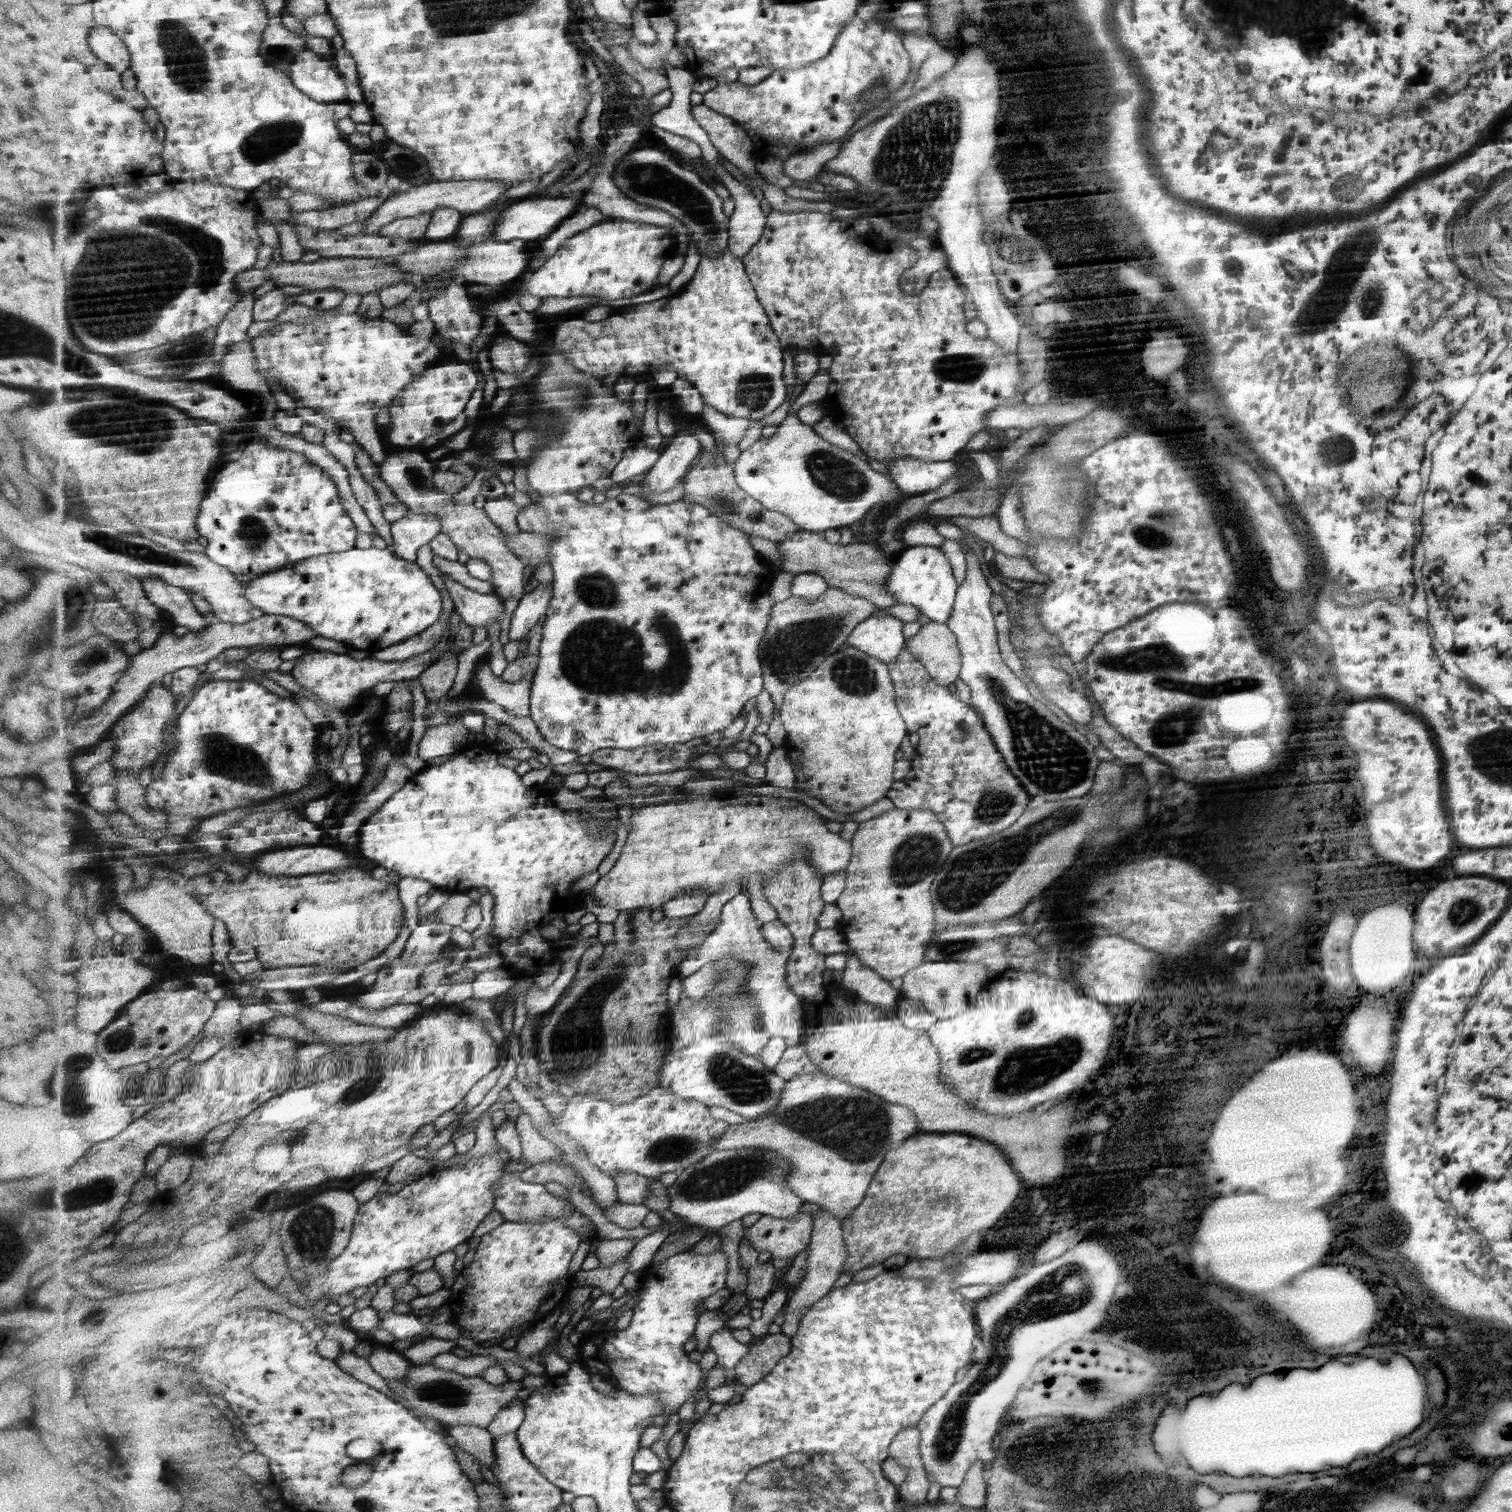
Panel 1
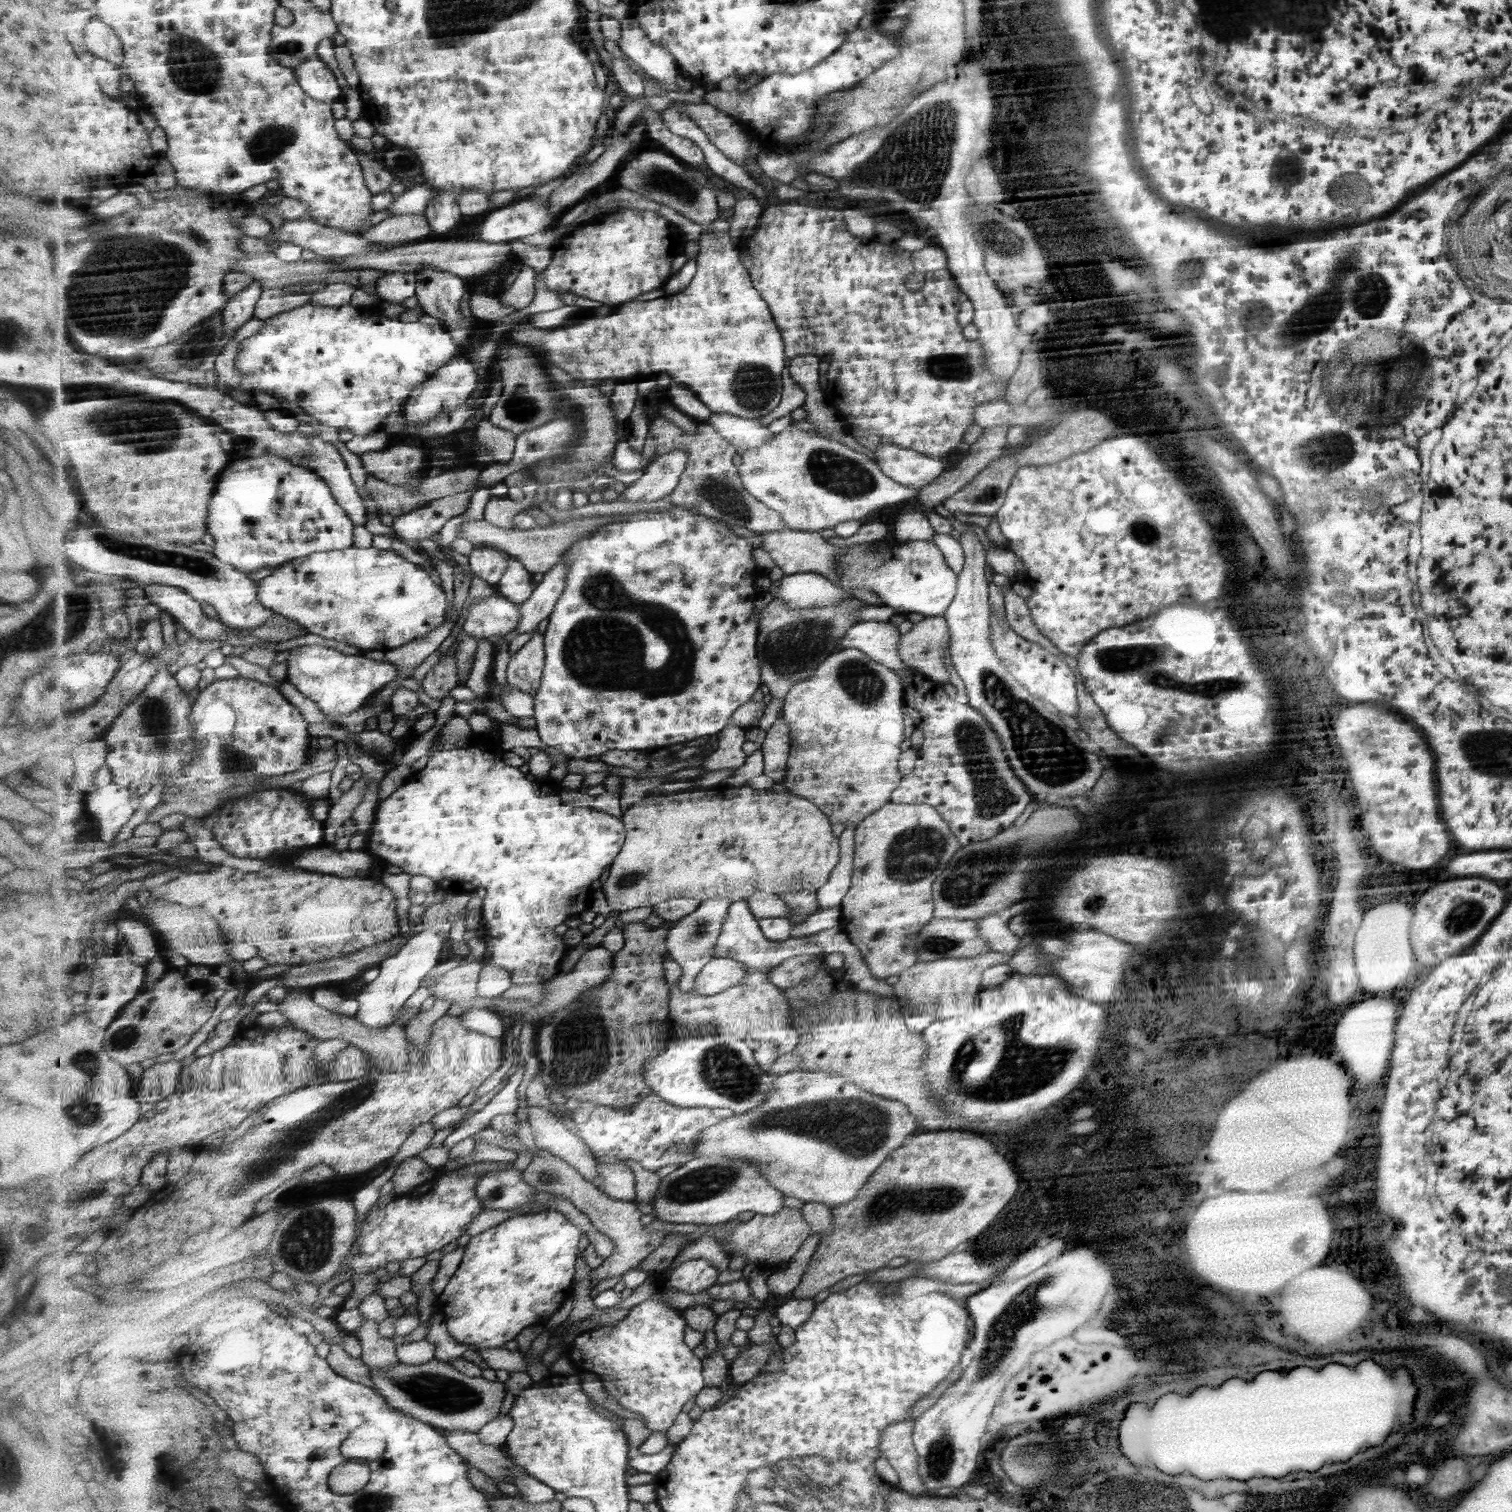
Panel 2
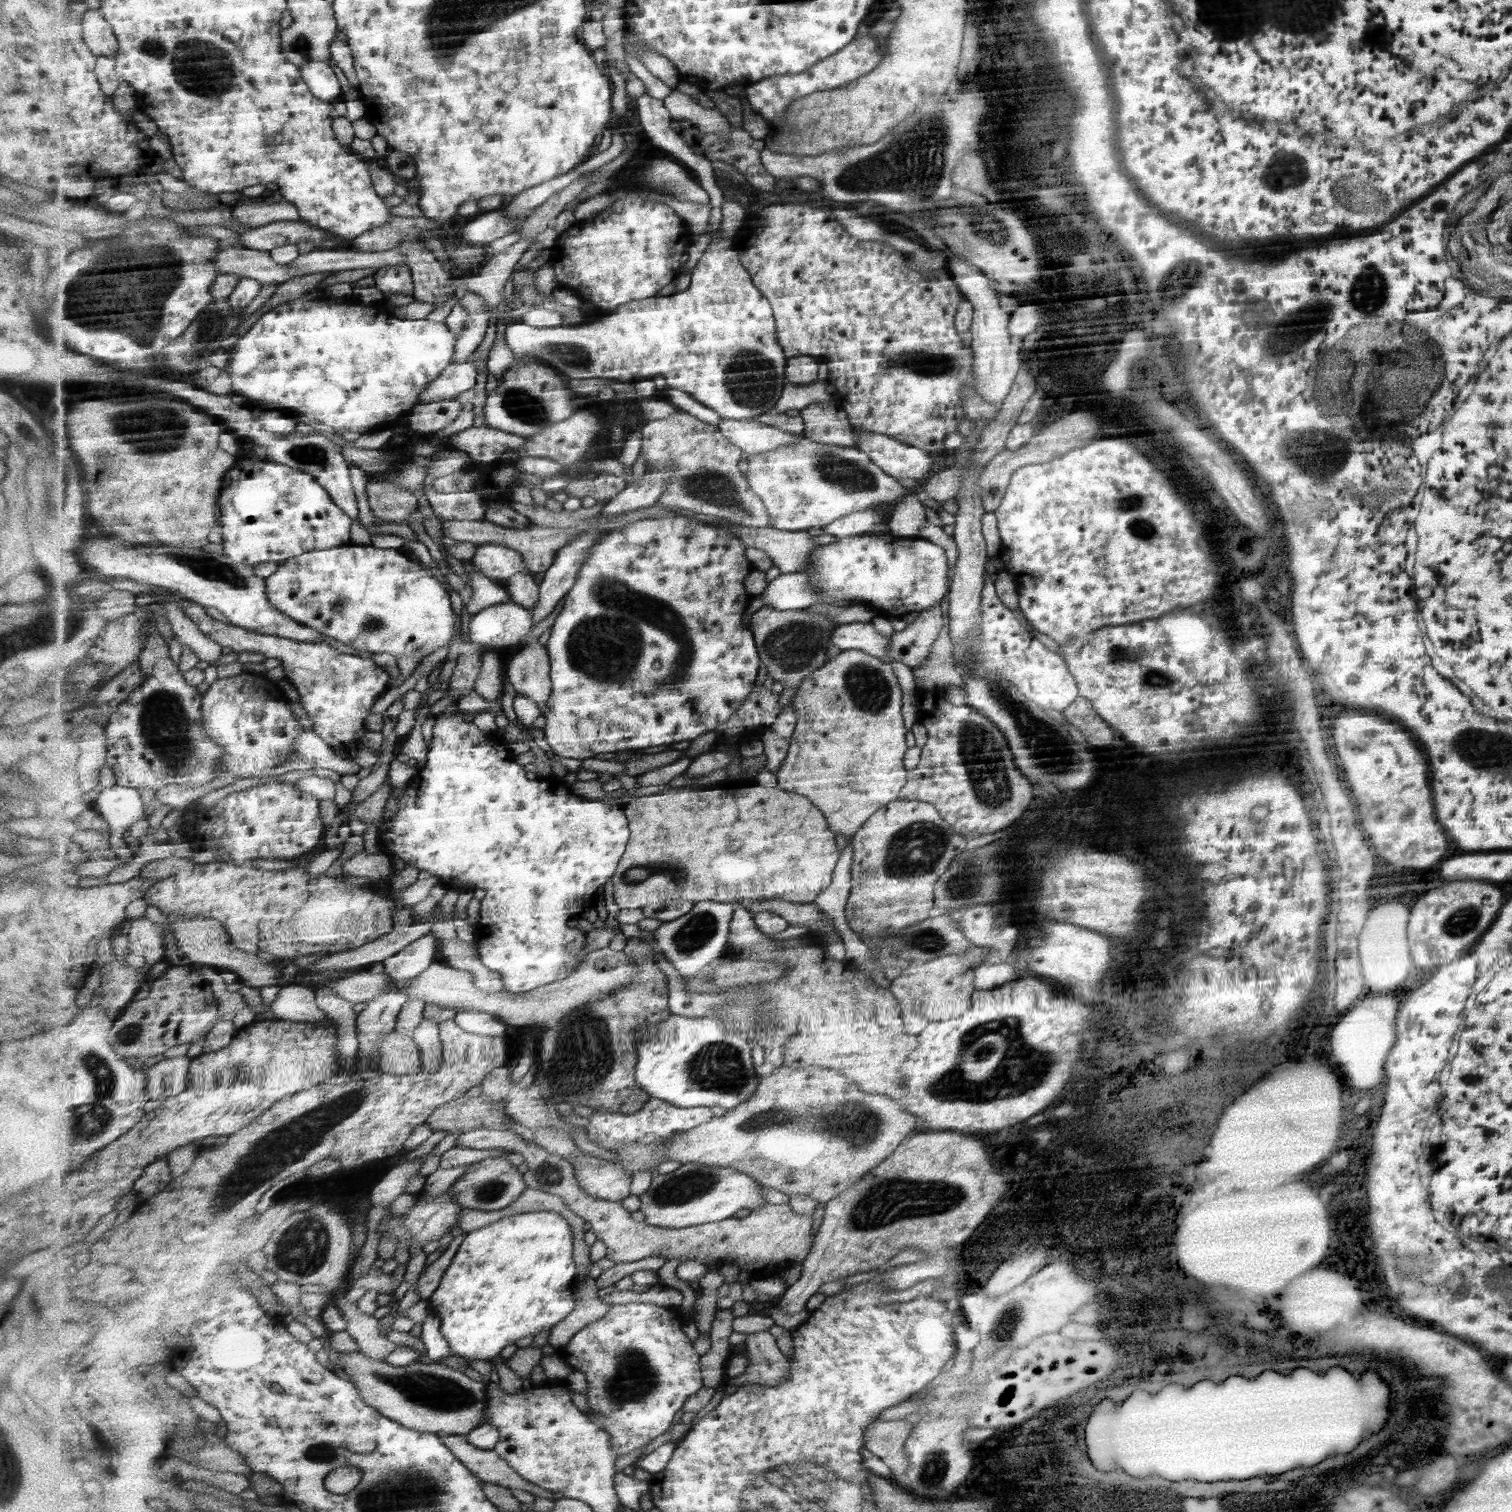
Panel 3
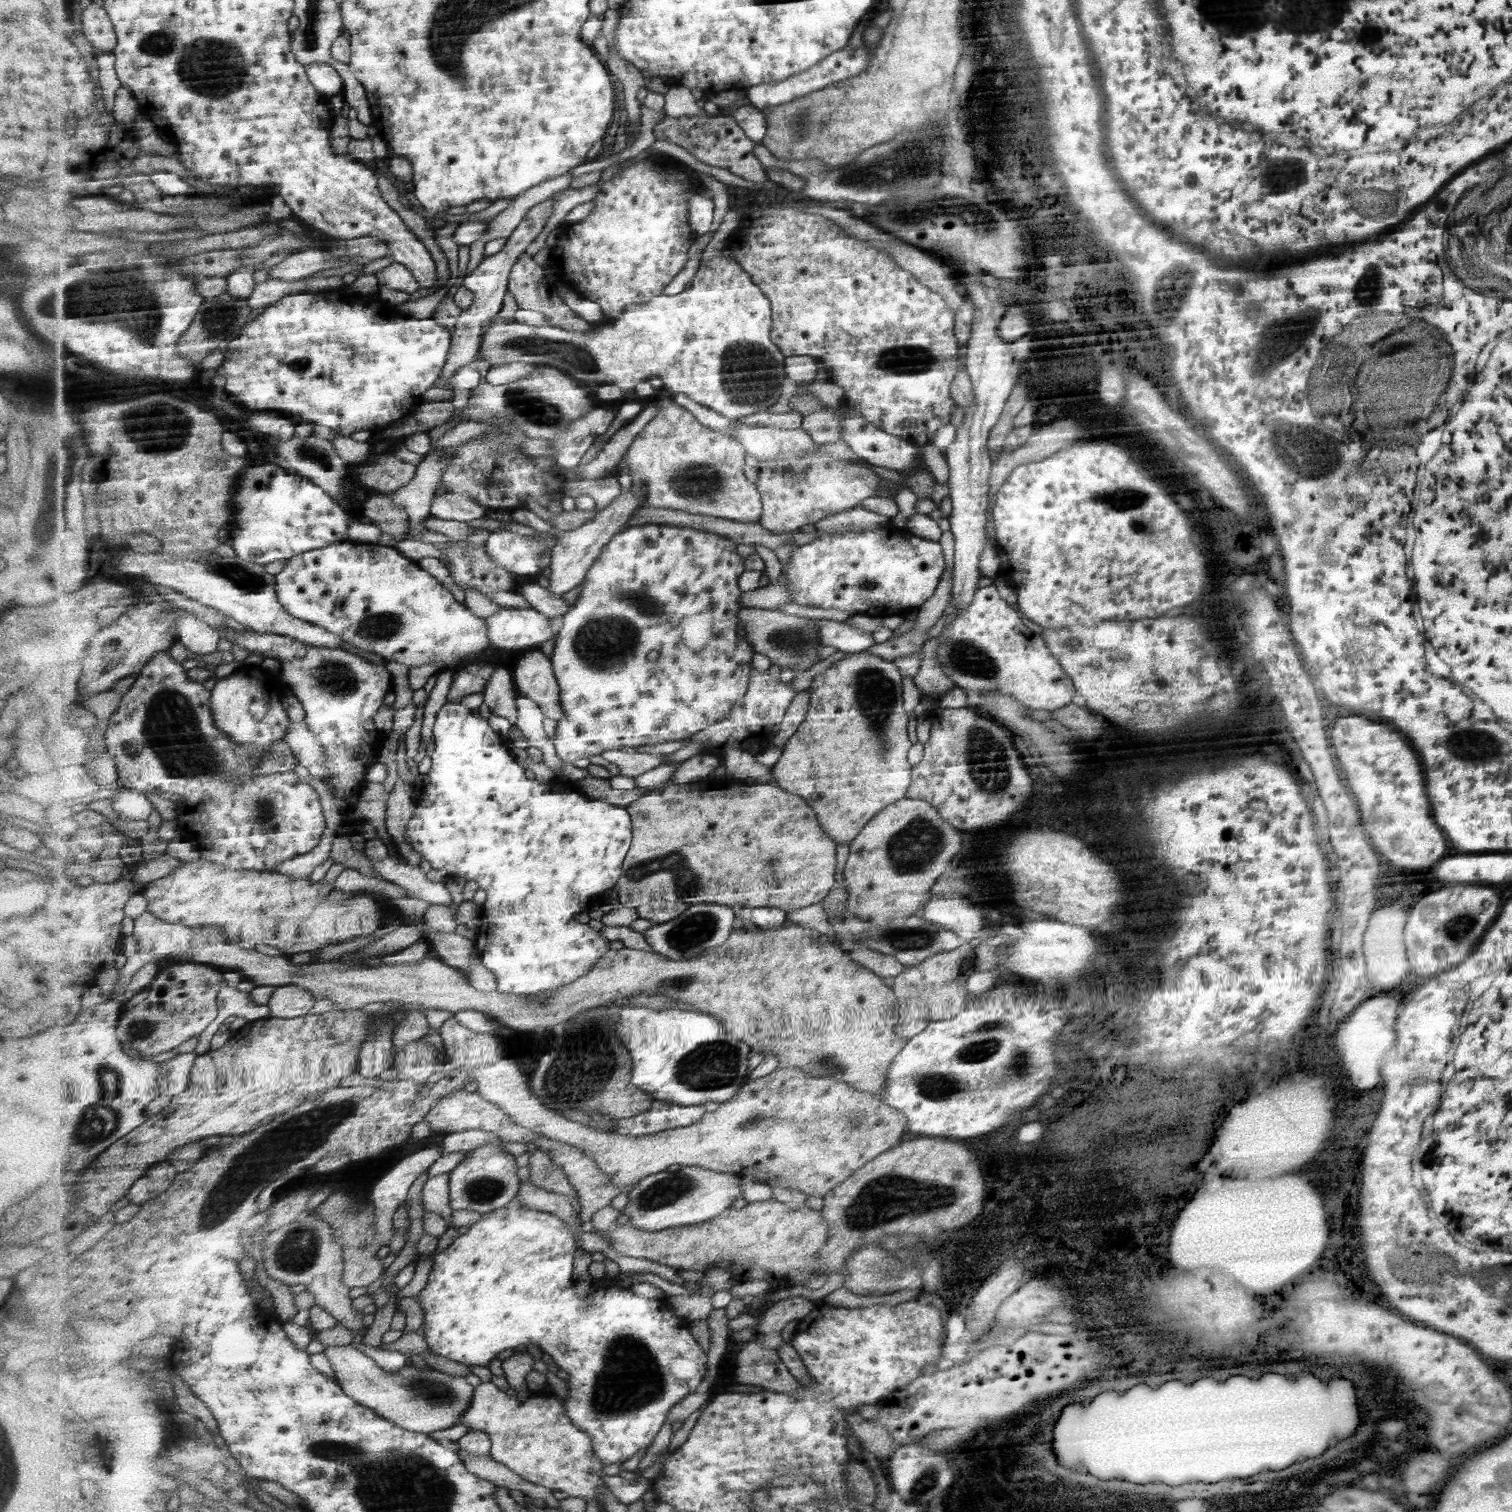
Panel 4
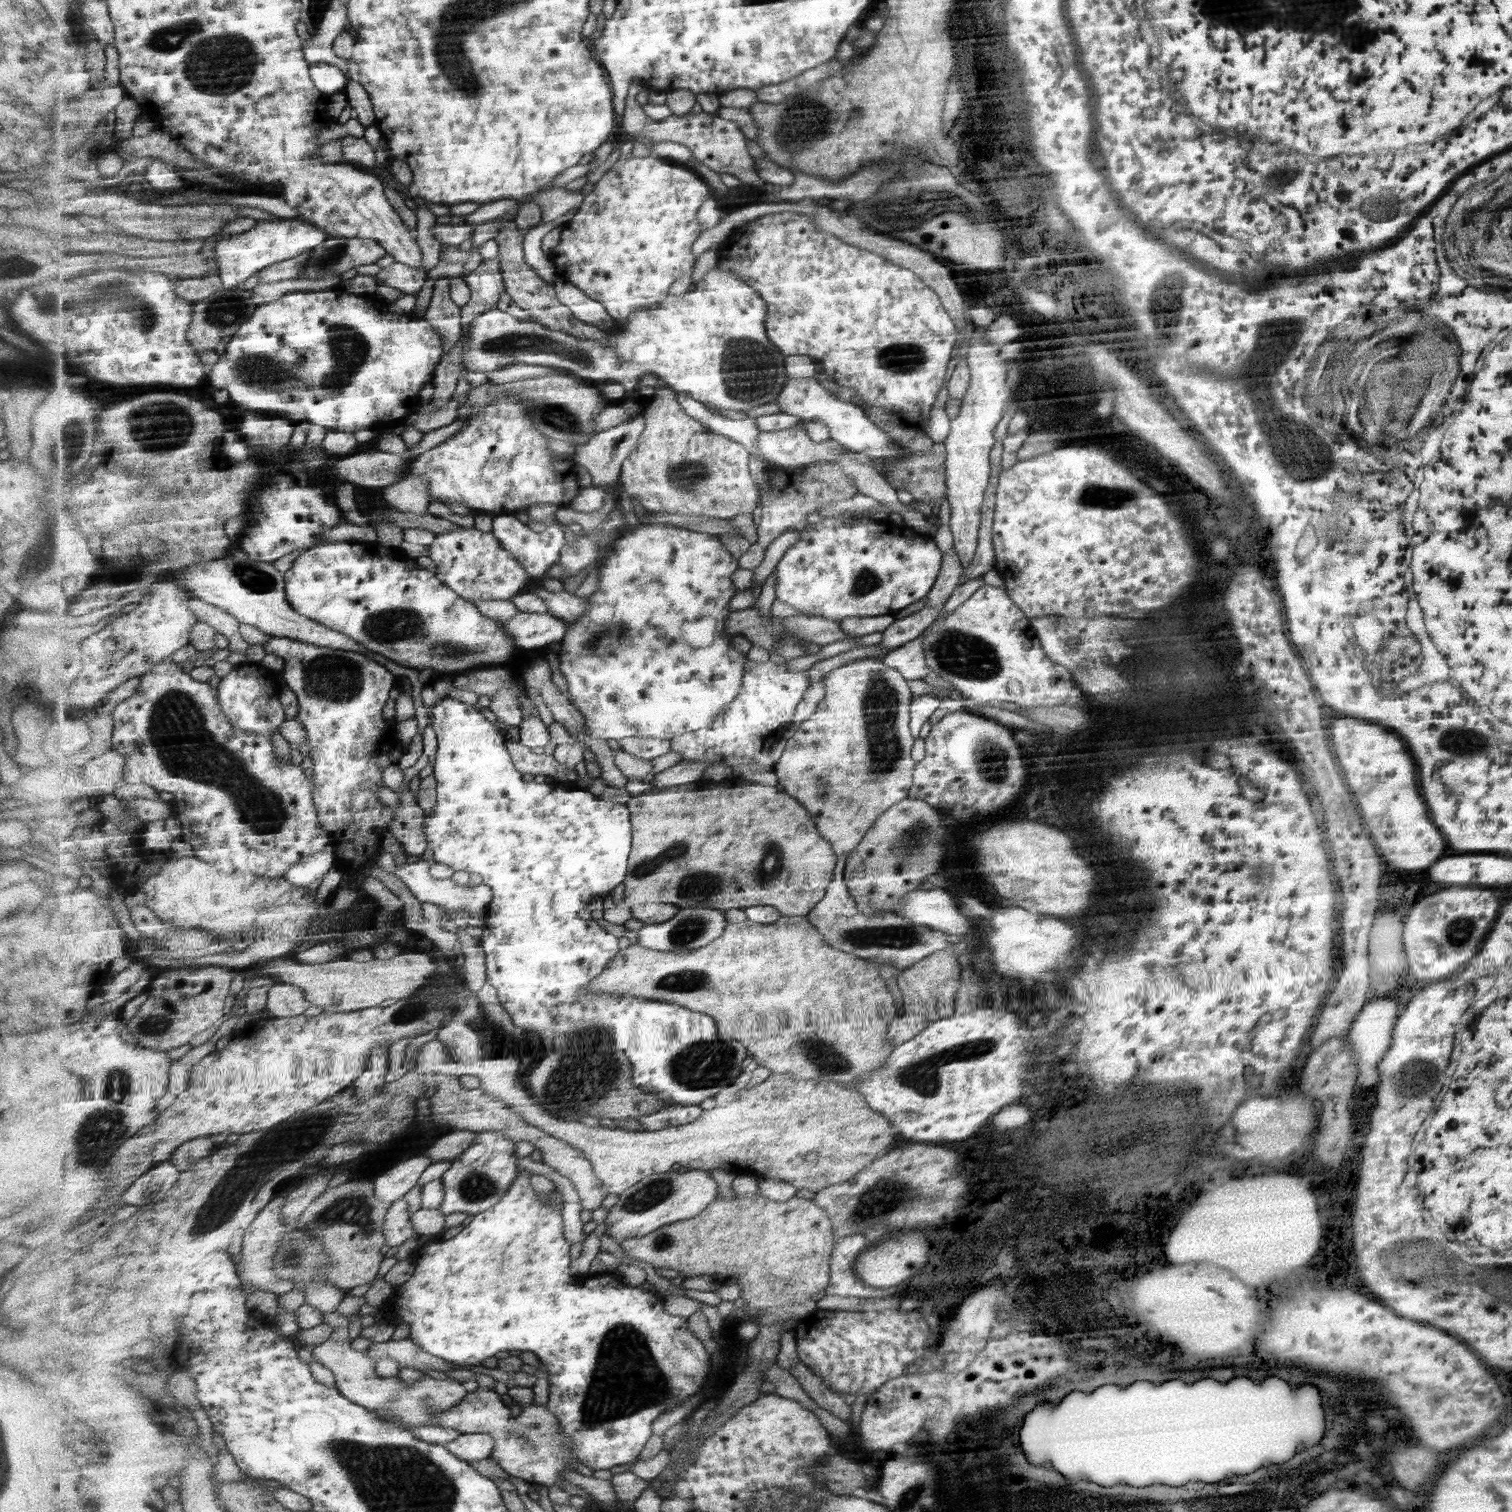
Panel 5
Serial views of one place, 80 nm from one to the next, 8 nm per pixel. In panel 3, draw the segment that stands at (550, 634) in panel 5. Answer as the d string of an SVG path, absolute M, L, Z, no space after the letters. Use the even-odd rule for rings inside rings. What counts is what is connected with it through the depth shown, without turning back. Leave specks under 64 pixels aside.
M515 602L490 606L471 620L471 640L497 650L520 649L521 640L535 632L534 612Z

